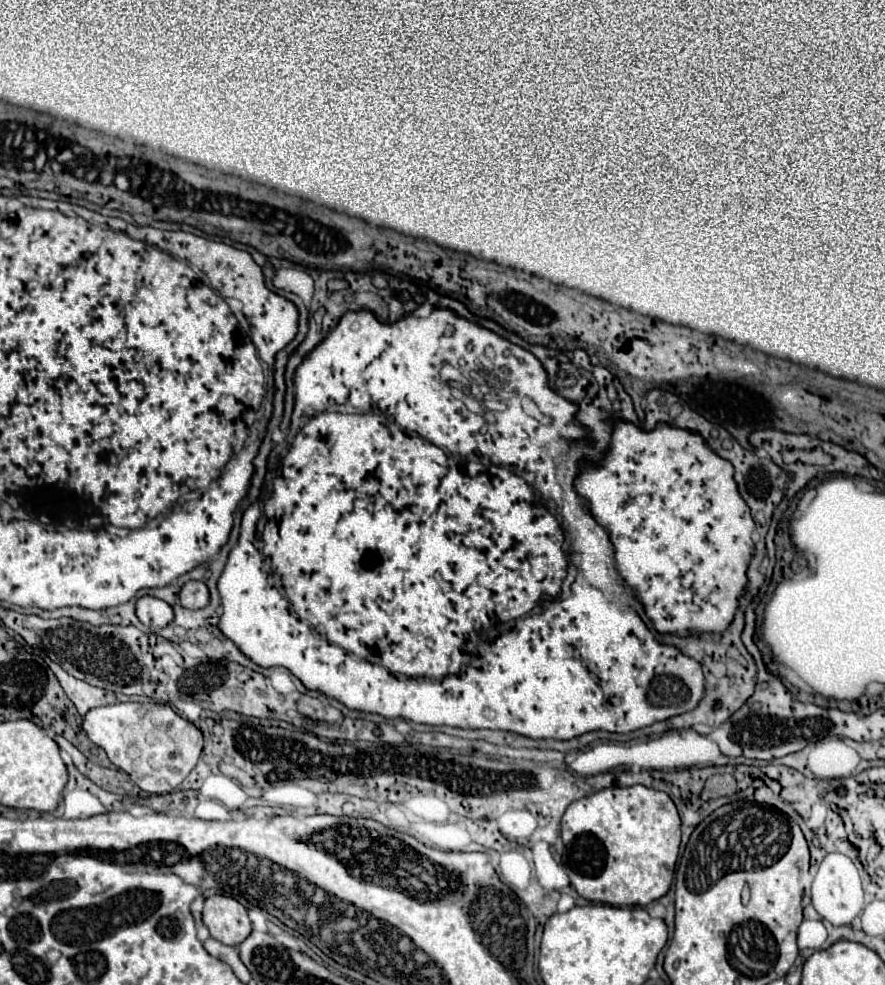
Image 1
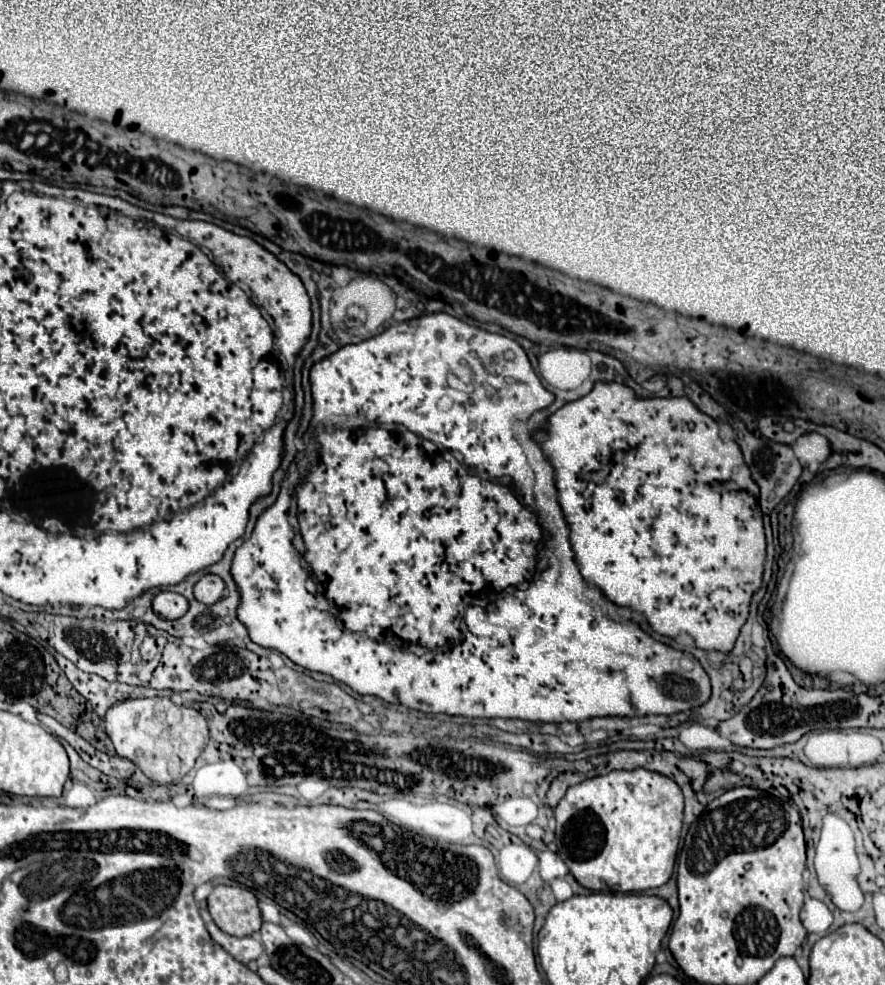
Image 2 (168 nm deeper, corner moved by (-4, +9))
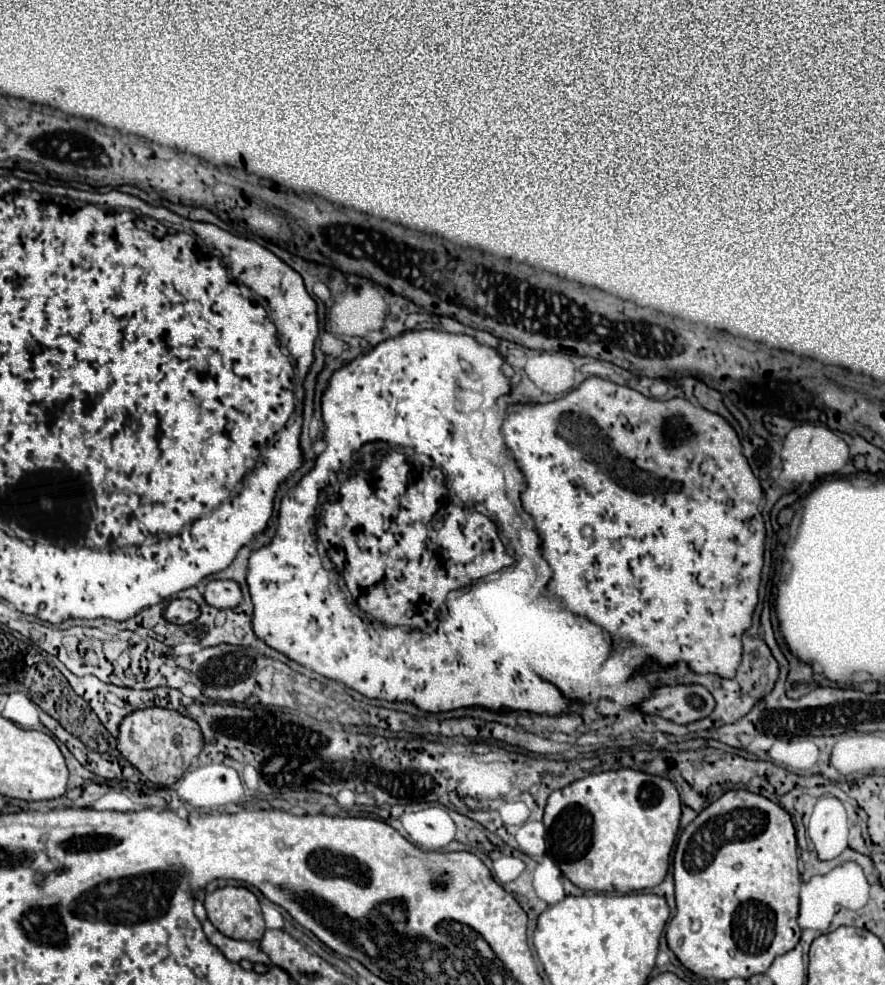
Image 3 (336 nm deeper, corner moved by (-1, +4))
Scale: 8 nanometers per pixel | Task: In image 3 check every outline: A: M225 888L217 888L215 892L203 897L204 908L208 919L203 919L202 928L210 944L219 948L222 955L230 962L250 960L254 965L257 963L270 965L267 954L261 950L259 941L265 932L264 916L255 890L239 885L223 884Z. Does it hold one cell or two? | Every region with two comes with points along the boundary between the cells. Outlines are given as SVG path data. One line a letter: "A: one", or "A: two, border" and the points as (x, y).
A: two, border (208, 918), (222, 933), (229, 937), (258, 941)

